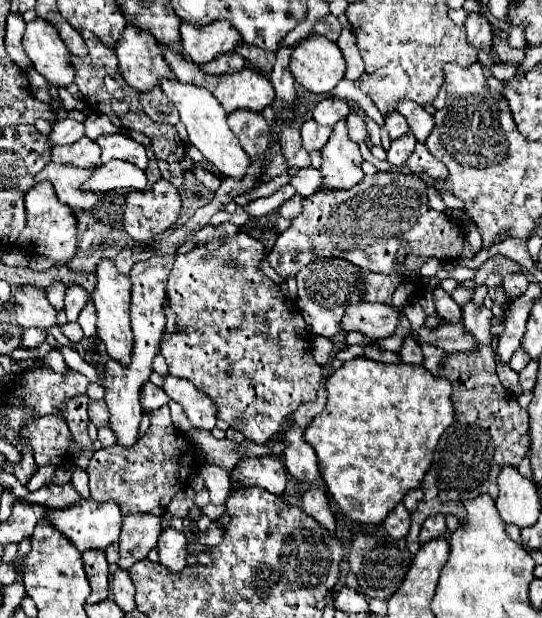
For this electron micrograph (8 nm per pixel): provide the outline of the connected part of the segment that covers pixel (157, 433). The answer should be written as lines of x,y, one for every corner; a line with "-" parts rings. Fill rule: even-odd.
167,405
157,411
147,411
147,415
151,419
151,425
147,433
135,441
133,447
113,445
95,451
87,467
91,499
115,501
121,507
123,515
137,511
163,515
175,493
187,487
191,475
199,465
199,453
185,437
185,433
173,425
-
147,443
151,443
151,447

